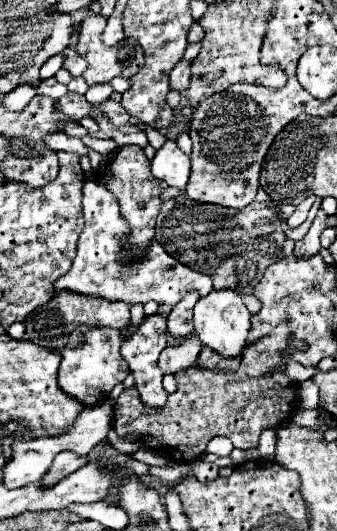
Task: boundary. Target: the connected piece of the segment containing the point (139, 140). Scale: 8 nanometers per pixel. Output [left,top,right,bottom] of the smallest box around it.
[124,120,148,148]

